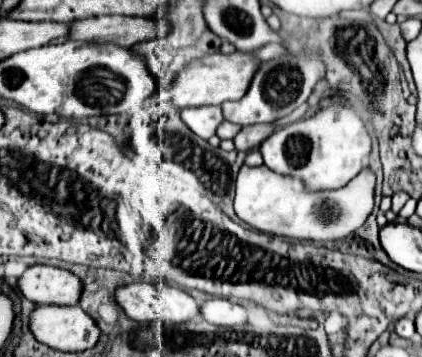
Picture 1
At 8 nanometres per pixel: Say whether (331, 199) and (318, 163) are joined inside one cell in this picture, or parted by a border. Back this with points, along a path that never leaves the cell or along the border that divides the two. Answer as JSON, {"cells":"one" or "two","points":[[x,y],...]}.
{"cells":"two","points":[[263,165],[270,168],[273,172],[301,179],[302,183],[306,185],[306,189],[310,189],[310,191],[321,191],[342,188],[369,164]]}

